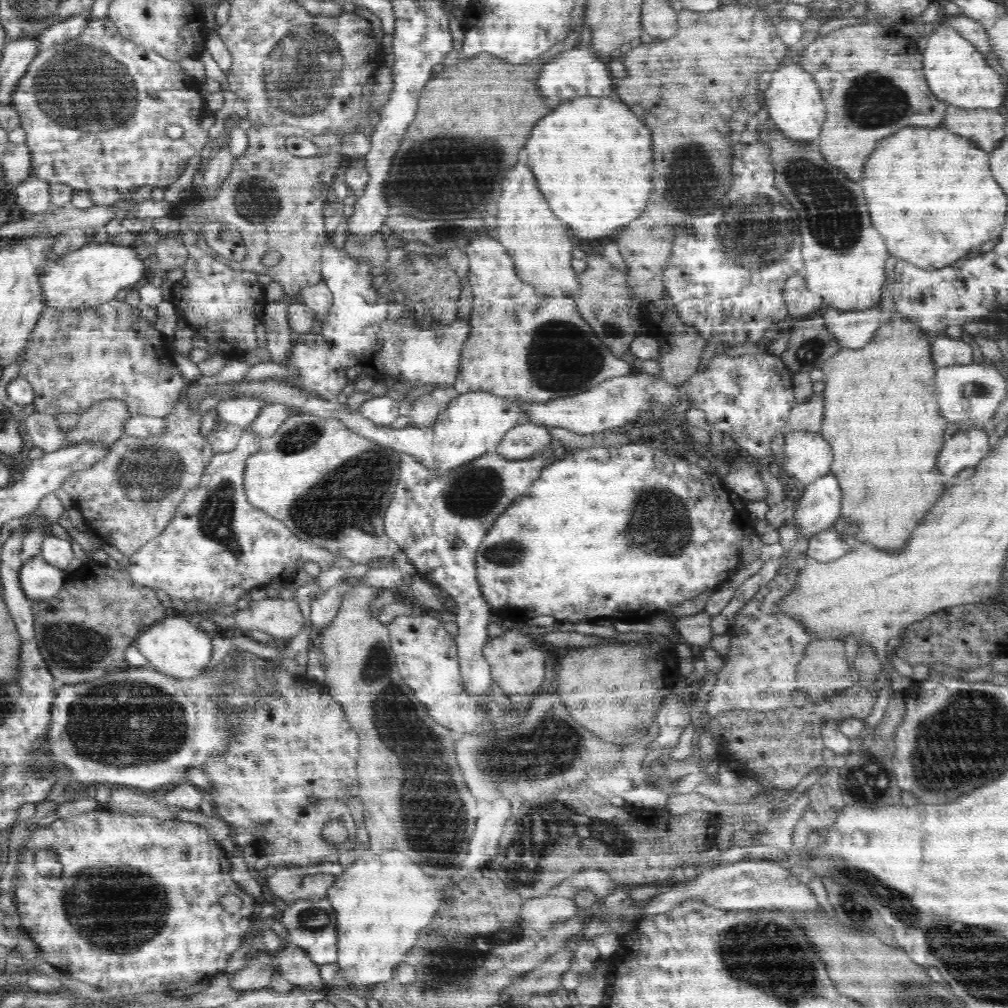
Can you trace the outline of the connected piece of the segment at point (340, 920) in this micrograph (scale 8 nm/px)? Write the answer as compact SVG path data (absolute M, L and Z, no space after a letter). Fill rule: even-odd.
M384 852L384 854L361 854L343 874L335 879L328 888L327 897L336 913L338 976L344 978L349 986L373 988L380 982L386 982L394 975L394 968L404 960L410 946L414 946L418 932L430 924L432 914L442 902L438 884L426 876L418 864L408 860L402 852Z

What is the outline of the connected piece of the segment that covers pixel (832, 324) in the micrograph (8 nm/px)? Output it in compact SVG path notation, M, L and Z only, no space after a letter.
M876 304L862 312L842 312L828 307L822 316L825 326L842 348L860 349L868 345L875 332L890 321L891 315Z

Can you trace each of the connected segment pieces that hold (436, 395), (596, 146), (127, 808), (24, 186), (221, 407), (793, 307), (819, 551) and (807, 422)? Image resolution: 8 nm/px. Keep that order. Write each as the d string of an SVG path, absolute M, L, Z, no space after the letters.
M442 385L437 386L432 392L420 396L413 402L408 414L411 419L410 427L428 428L428 426L436 424L438 414L458 395L458 391L453 385Z
M580 96L552 109L534 126L526 154L548 206L578 238L617 234L642 216L650 200L652 133L622 101L610 96Z
M139 789L130 790L114 790L112 797L108 802L100 805L99 808L106 809L110 812L126 813L126 814L142 814L160 816L170 814L168 812L168 804L164 802L154 802L152 792L142 792Z
M36 177L24 180L22 184L16 186L16 202L22 210L30 212L30 214L38 214L46 212L52 208L50 200L51 183L40 180Z
M228 398L220 401L213 413L217 415L217 421L222 426L234 425L236 427L248 428L258 417L260 409L268 405L269 400L261 398Z
M798 272L786 280L783 288L783 298L788 313L797 318L813 316L823 303L822 297L808 291L802 272Z
M830 528L810 537L807 557L820 563L842 558L841 556L850 550L850 547L842 542L842 534L844 532L836 532Z
M823 393L813 394L806 402L798 403L788 414L787 432L802 430L804 432L818 433L823 426L824 416Z

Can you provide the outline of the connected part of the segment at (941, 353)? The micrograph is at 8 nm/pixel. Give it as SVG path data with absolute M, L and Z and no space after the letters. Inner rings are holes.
M945 333L931 335L932 361L937 368L973 362L973 348L963 340L953 340Z

